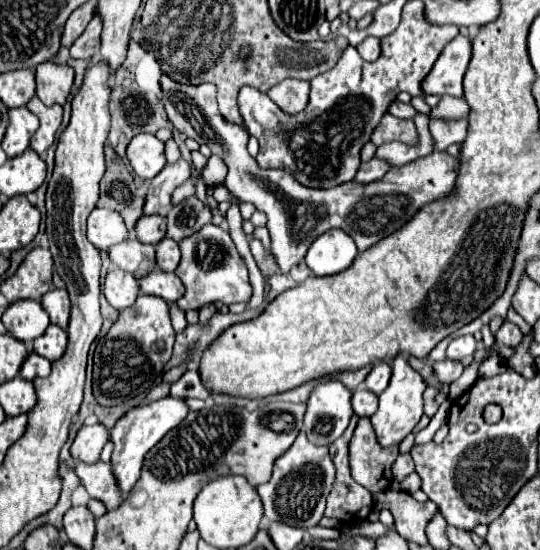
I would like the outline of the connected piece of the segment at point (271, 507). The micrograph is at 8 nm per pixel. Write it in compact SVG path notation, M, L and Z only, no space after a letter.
M301 430L293 446L283 456L279 456L279 460L275 460L271 480L267 484L257 486L257 492L265 508L265 518L303 530L317 526L323 518L325 498L331 492L333 480L335 480L335 466L329 458L329 448L311 444L305 432Z

